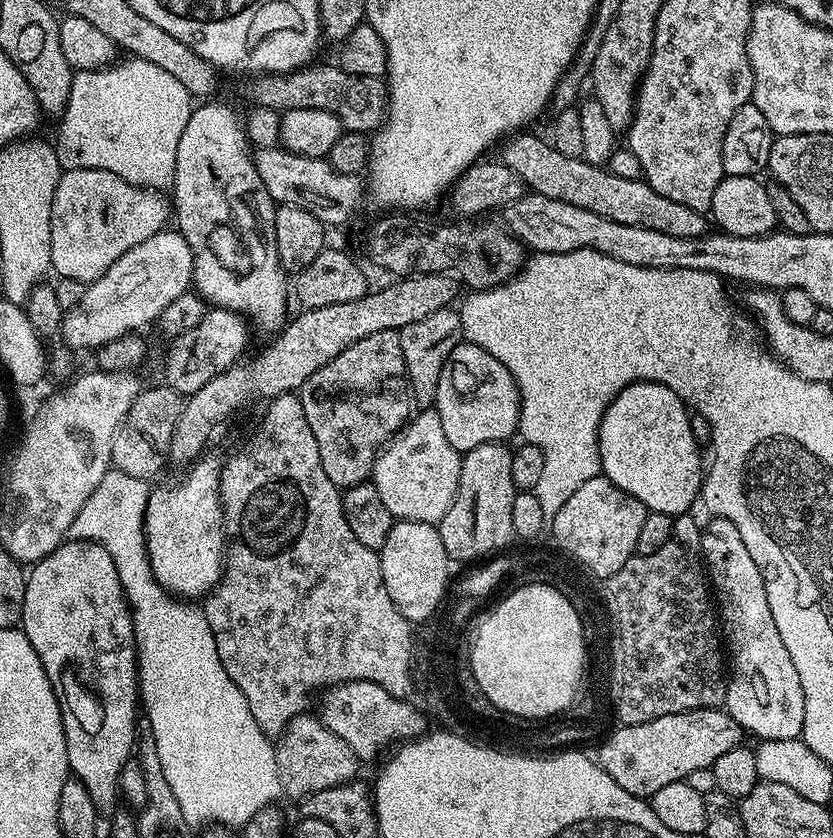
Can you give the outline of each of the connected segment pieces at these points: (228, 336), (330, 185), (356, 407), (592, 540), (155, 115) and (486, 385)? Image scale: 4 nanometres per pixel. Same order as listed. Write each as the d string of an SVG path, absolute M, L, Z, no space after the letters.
M209 307L202 322L198 322L194 330L181 332L171 341L168 357L164 360L167 387L173 388L185 398L202 390L202 386L206 386L210 378L222 374L245 355L244 347L248 344L248 332L250 333L249 325L241 313L230 312L227 308Z
M277 146L255 149L252 161L262 178L262 186L266 186L266 194L277 205L302 206L302 210L310 210L325 226L346 223L366 200L365 181L359 175L340 173L327 159L310 158Z
M378 331L370 334L369 338L352 343L337 358L315 371L298 390L306 422L314 434L314 442L318 442L318 458L322 458L322 470L326 470L326 478L330 478L336 488L343 490L365 483L371 477L372 467L376 464L382 445L407 424L412 414L412 399L406 389L406 379L399 333Z
M602 474L590 478L574 490L576 496L564 504L563 511L556 520L555 529L562 546L567 546L576 555L581 556L592 564L601 578L607 578L618 574L622 566L631 556L636 555L636 543L642 522L646 522L648 507L638 498L626 494L614 482L610 482Z
M135 58L113 63L99 71L77 71L70 98L59 117L60 133L54 139L61 169L110 170L139 188L171 189L176 173L178 138L186 130L194 107L186 86L166 74L162 66Z
M461 342L454 346L446 366L442 366L442 378L438 378L438 390L434 411L442 418L442 431L450 446L461 454L474 450L474 446L511 441L520 426L520 391L516 379L482 346Z

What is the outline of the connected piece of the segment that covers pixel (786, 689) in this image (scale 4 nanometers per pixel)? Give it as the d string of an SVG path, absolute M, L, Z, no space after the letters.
M712 516L709 521L709 524L703 525L700 534L700 554L704 557L706 575L714 589L714 600L726 637L726 652L730 657L730 679L727 681L723 707L734 718L736 725L745 733L753 732L757 741L797 739L804 731L806 698L802 694L802 682L798 678L798 670L794 670L790 650L786 650L786 642L782 642L782 634L778 634L774 614L770 614L762 574L754 558L750 558L750 550L746 550L746 542L742 542L738 526L721 516Z

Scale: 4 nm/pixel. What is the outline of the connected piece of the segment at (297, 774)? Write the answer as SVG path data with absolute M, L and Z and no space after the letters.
M315 715L296 716L284 727L278 743L275 745L278 762L278 778L280 790L285 797L293 796L296 802L310 794L318 794L318 790L330 790L330 786L347 784L357 779L358 761L354 750L338 738Z

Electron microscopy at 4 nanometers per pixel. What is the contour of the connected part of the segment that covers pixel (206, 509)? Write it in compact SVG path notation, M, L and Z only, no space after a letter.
M201 455L181 480L161 488L153 487L148 493L144 515L144 537L154 578L158 578L167 592L188 602L195 601L195 596L207 596L219 584L224 570L226 529L220 505L222 460L208 455Z

